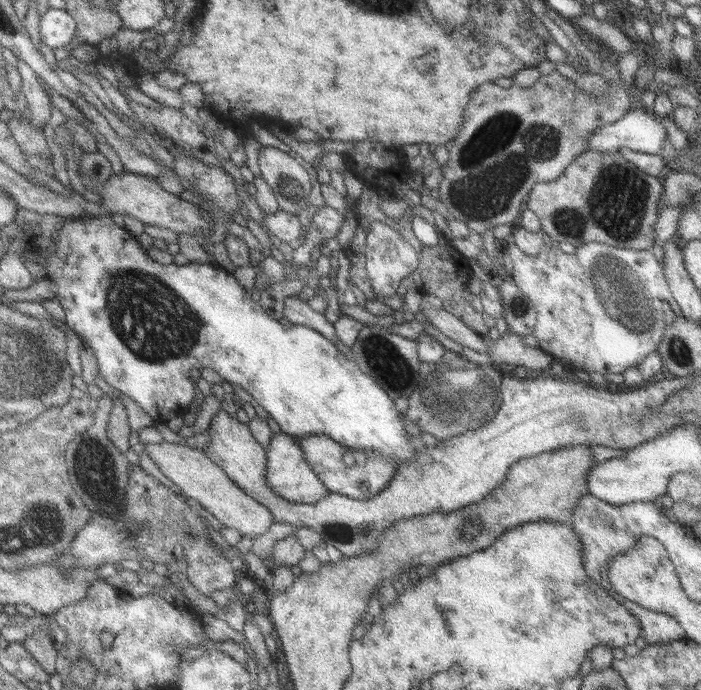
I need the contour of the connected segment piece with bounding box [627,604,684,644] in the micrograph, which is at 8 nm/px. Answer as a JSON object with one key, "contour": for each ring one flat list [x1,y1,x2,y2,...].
{"contour":[[627,604,628,612,639,622,639,636,646,644,667,643,683,638,683,629,669,616,663,616,653,610,637,609]]}

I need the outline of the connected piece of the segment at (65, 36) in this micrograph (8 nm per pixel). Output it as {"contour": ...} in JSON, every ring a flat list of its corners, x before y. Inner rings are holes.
{"contour":[[48,8,39,22,40,38,49,48,65,48,77,34,76,18,66,9]]}

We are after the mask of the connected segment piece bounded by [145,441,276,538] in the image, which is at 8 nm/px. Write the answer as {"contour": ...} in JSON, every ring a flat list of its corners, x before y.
{"contour":[[166,441,149,443,145,445,145,449,167,478,171,479,186,497,194,498,226,528,235,528,243,537,255,538,267,532,276,523,276,518,268,506,237,486,221,466,213,462,206,452,195,448,191,442,184,445]]}

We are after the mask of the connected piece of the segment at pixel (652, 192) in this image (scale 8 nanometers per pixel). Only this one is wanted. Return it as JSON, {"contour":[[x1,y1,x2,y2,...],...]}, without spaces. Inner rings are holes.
{"contour":[[593,150,583,151,578,154,573,160,563,169,563,172,549,182,536,182,523,203,523,207,529,209,539,220,540,230,546,235,547,241,556,240,557,242,568,242,574,247,587,242,600,242,607,246,621,247,622,249,636,250,651,250,656,247,653,243,653,225,657,221,657,215,660,208,660,195,662,194,661,182,657,177,649,176,645,172,641,172,632,164,629,164,618,152,613,154,601,154,601,152,593,152]]}

